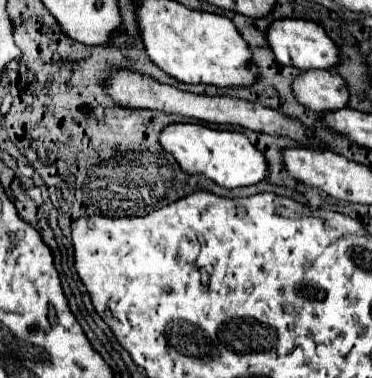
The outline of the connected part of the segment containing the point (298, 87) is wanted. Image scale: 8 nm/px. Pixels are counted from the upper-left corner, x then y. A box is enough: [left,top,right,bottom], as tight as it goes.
[291,70,349,112]

